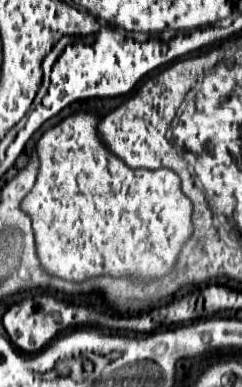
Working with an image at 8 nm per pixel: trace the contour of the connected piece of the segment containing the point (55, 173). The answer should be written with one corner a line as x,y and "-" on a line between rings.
76,112
68,118
64,118
60,124
56,124
48,132
44,132
36,144
36,156
40,162
38,176
36,176
34,188
24,196
20,208
32,220
38,260
40,260
46,274
58,276
58,278
68,280
68,282
84,282
86,278
94,278
94,276
122,276
122,274
138,278
138,282
150,282
156,278
164,278
174,270
182,246
192,238
192,202
180,190
180,178
172,170
164,170
164,168
160,168
160,170
134,170
134,168
128,168
110,150
106,150
102,138
100,138
100,132
98,132
98,122
100,122
100,116
96,112

